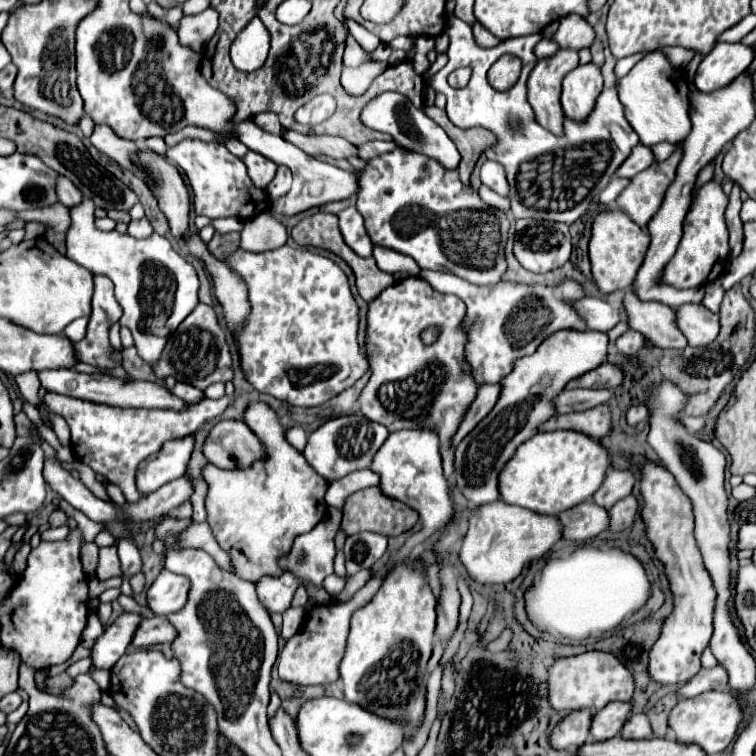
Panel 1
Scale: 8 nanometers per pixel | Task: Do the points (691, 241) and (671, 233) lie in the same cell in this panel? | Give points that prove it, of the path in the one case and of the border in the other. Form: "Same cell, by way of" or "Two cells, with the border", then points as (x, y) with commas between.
Two cells, with the border (663, 273), (665, 265), (671, 260), (679, 246), (682, 237), (683, 221), (689, 212), (692, 199)

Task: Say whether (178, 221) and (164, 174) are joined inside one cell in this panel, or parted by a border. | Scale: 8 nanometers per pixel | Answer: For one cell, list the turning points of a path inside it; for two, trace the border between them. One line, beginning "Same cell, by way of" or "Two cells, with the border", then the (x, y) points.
Same cell, by way of (174, 198)

